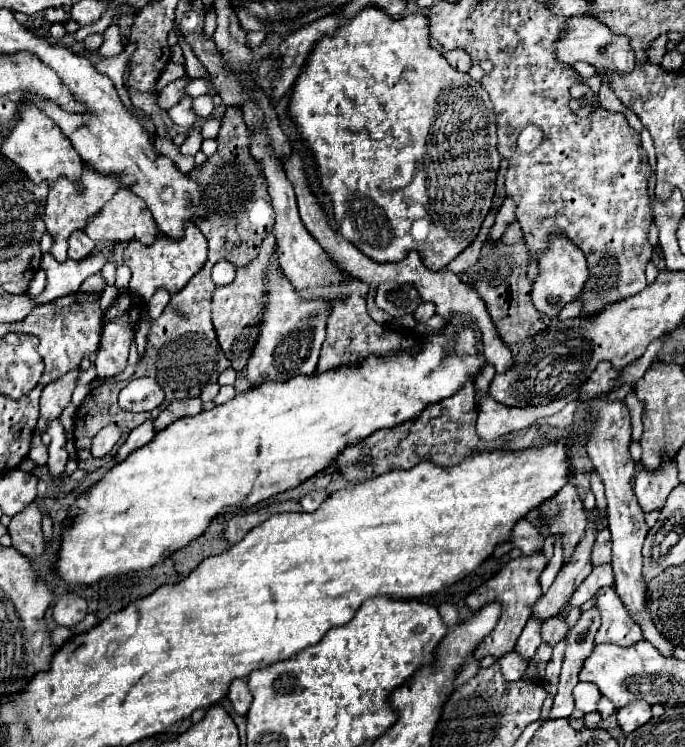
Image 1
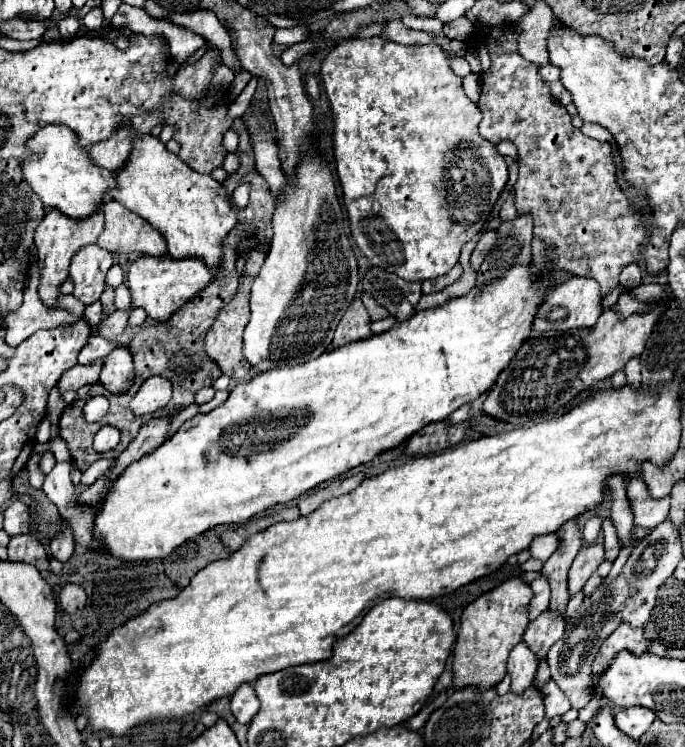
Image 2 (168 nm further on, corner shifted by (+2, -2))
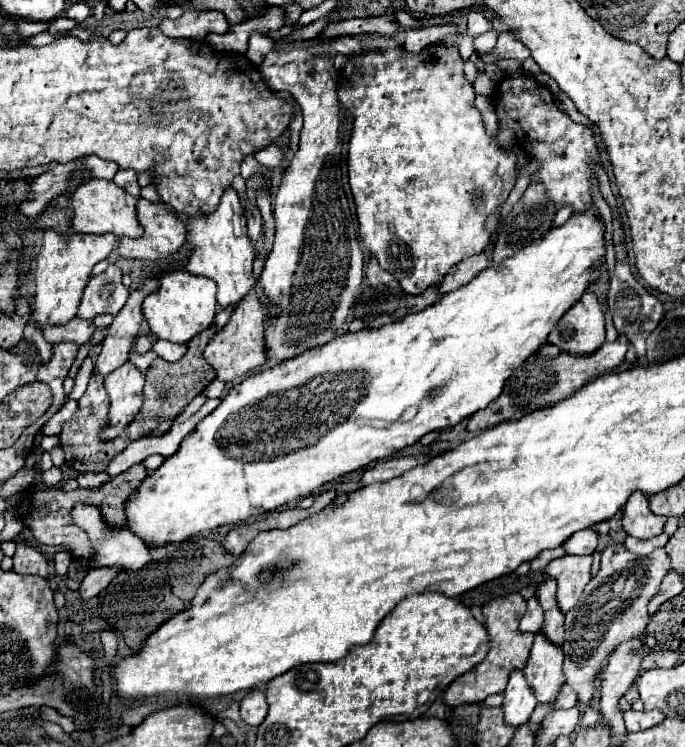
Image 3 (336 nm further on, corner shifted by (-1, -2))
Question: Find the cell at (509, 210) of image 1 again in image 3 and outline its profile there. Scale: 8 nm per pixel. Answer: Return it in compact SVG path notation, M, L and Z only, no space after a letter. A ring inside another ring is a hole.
M486 251L460 261L456 267L450 269L450 273L444 277L442 283L438 283L440 293L448 293L448 291L456 291L462 285L466 285L468 281L472 281L480 271L484 271L490 265L490 259L486 255Z

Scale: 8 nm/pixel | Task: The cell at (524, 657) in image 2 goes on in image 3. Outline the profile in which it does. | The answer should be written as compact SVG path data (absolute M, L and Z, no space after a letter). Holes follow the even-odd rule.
M514 669L508 681L508 687L504 689L504 713L506 721L510 725L522 725L530 719L534 707L536 707L536 695L534 689L528 685L526 675L522 669Z

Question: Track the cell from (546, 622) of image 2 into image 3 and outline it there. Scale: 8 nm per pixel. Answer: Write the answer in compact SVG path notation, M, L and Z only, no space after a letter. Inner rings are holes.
M542 631L534 633L534 645L526 663L526 679L534 685L540 703L552 703L558 695L560 685L566 681L562 673L564 653L558 645L548 641Z

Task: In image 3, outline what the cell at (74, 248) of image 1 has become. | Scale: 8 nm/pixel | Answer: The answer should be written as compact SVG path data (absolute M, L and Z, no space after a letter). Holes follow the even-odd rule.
M110 263L104 273L90 277L78 307L78 317L94 319L100 313L118 315L128 295L128 289L122 285L122 271Z

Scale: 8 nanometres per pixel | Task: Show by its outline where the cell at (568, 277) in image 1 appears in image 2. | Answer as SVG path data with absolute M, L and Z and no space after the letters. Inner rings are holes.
M571 277L559 285L555 285L549 291L547 301L539 307L533 329L537 333L555 333L555 335L563 335L563 333L571 333L575 329L591 329L595 327L599 315L603 313L601 309L601 291L597 281L589 279L589 277Z

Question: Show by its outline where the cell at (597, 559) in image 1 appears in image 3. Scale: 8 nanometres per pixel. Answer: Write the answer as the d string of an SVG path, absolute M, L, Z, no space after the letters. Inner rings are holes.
M564 555L558 559L552 559L544 573L550 577L556 577L558 581L558 607L568 613L580 599L584 587L590 581L590 567L592 567L592 555L576 557L576 555Z

